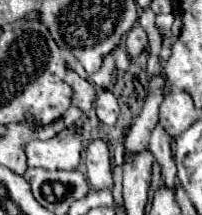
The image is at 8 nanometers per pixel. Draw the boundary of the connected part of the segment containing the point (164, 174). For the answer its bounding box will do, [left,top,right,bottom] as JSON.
[149,125,177,189]

